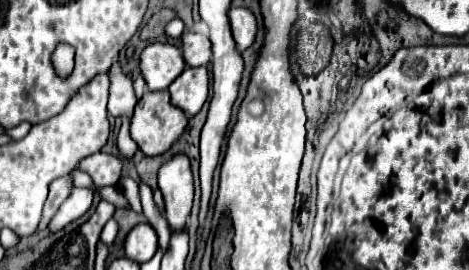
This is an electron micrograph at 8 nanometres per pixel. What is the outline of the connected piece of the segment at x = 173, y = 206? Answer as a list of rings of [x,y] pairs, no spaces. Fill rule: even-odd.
[[[178,153],[158,169],[158,187],[166,201],[166,219],[170,227],[176,231],[182,229],[194,197],[192,171],[186,155]]]

